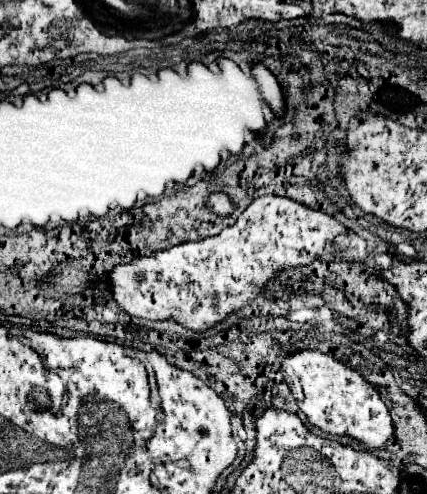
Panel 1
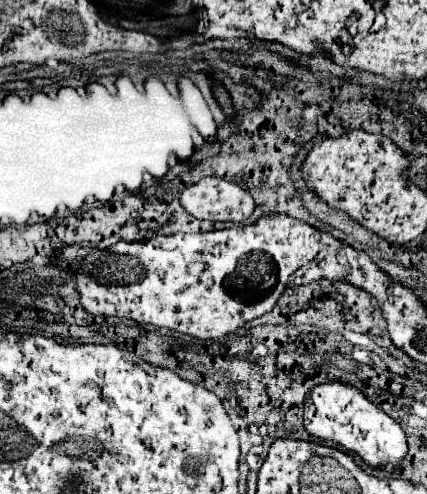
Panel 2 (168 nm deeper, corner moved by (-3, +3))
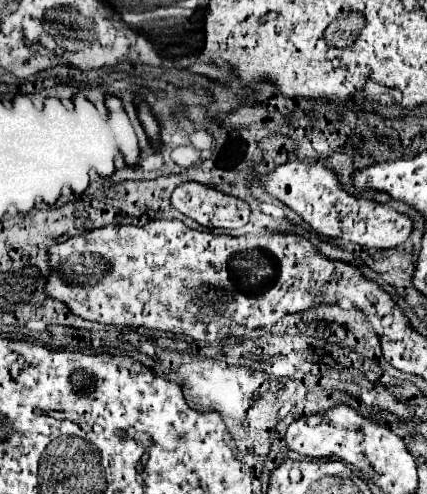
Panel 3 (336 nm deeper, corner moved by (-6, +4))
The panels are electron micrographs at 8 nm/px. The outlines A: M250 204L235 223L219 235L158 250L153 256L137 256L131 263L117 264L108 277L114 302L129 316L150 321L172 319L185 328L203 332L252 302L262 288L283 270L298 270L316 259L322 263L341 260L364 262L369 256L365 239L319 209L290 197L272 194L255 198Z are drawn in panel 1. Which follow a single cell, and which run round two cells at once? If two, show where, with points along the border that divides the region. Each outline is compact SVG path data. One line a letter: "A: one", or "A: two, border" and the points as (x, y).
A: one

